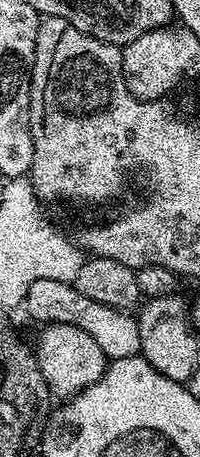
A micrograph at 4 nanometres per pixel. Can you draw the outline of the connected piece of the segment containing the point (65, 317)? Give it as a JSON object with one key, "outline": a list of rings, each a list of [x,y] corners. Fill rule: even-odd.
{"outline":[[[33,281],[25,293],[21,304],[22,310],[27,310],[27,315],[31,319],[36,319],[39,325],[49,323],[68,323],[77,325],[101,345],[101,353],[107,355],[108,360],[124,359],[140,354],[139,349],[139,321],[128,312],[116,311],[109,305],[101,305],[101,301],[93,301],[85,297],[70,283],[61,281]]]}

